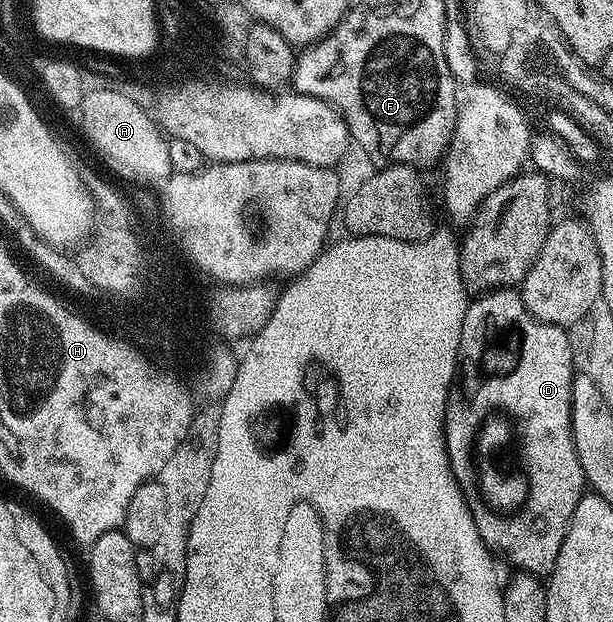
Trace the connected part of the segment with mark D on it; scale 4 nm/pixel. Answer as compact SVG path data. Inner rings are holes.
M516 290L486 291L478 294L470 302L463 317L459 374L449 396L449 404L445 406L445 448L449 454L449 464L455 481L461 487L461 492L464 493L467 505L471 509L475 529L479 529L479 537L483 537L483 541L494 556L501 558L502 555L513 569L527 575L545 577L556 567L559 549L563 545L563 537L567 533L571 517L575 513L575 505L579 505L582 495L587 491L585 474L579 465L579 453L575 453L575 441L571 433L571 389L575 374L573 360L575 354L568 340L566 328L532 319Z

